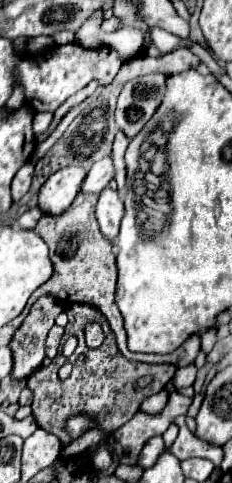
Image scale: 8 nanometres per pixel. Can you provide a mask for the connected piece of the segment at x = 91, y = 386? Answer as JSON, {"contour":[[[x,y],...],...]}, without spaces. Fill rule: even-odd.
{"contour":[[[71,305],[67,307],[67,315],[69,315],[69,325],[67,325],[67,333],[75,335],[79,339],[77,345],[77,355],[83,353],[87,357],[85,365],[81,369],[73,369],[69,379],[59,379],[57,371],[67,363],[67,359],[63,359],[61,353],[57,353],[57,357],[53,359],[51,365],[47,367],[39,367],[29,379],[27,379],[27,387],[33,391],[33,417],[37,421],[37,425],[53,435],[57,435],[61,439],[61,443],[69,443],[69,431],[67,431],[67,419],[71,419],[77,413],[85,413],[89,417],[93,417],[95,429],[103,431],[105,435],[115,433],[121,425],[125,425],[137,411],[139,405],[145,397],[161,391],[167,381],[173,377],[175,373],[175,365],[171,363],[163,363],[163,365],[149,365],[149,363],[135,363],[135,361],[125,361],[125,357],[121,355],[115,335],[107,323],[107,319],[91,305]],[[87,323],[99,323],[105,331],[105,341],[101,347],[97,349],[89,349],[85,345],[85,335],[83,329]],[[141,375],[153,375],[155,381],[151,383],[149,389],[133,389],[133,383],[137,377]]]}

